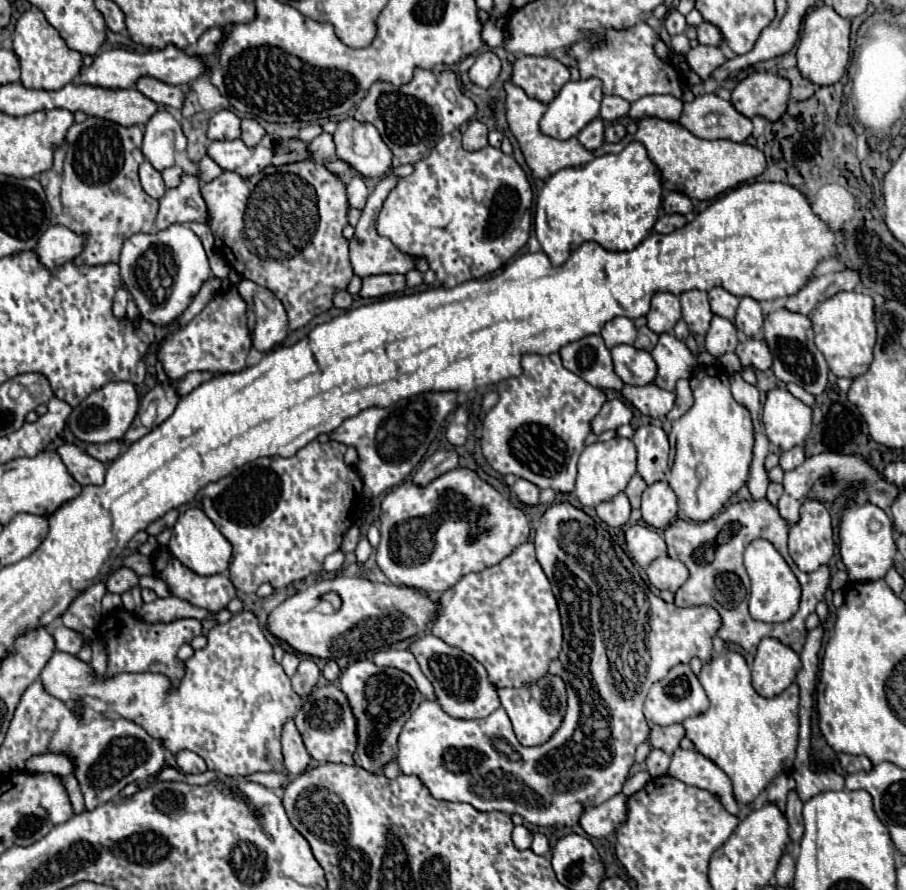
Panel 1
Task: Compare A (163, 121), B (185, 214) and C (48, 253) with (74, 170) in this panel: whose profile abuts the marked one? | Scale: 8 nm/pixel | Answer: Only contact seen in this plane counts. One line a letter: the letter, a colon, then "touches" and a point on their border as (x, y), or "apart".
A: touches (141, 144)
B: touches (157, 214)
C: touches (76, 232)

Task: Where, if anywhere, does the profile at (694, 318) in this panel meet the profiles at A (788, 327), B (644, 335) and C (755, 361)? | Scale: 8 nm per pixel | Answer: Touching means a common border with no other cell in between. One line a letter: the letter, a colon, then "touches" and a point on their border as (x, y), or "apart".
A: apart
B: apart
C: apart

